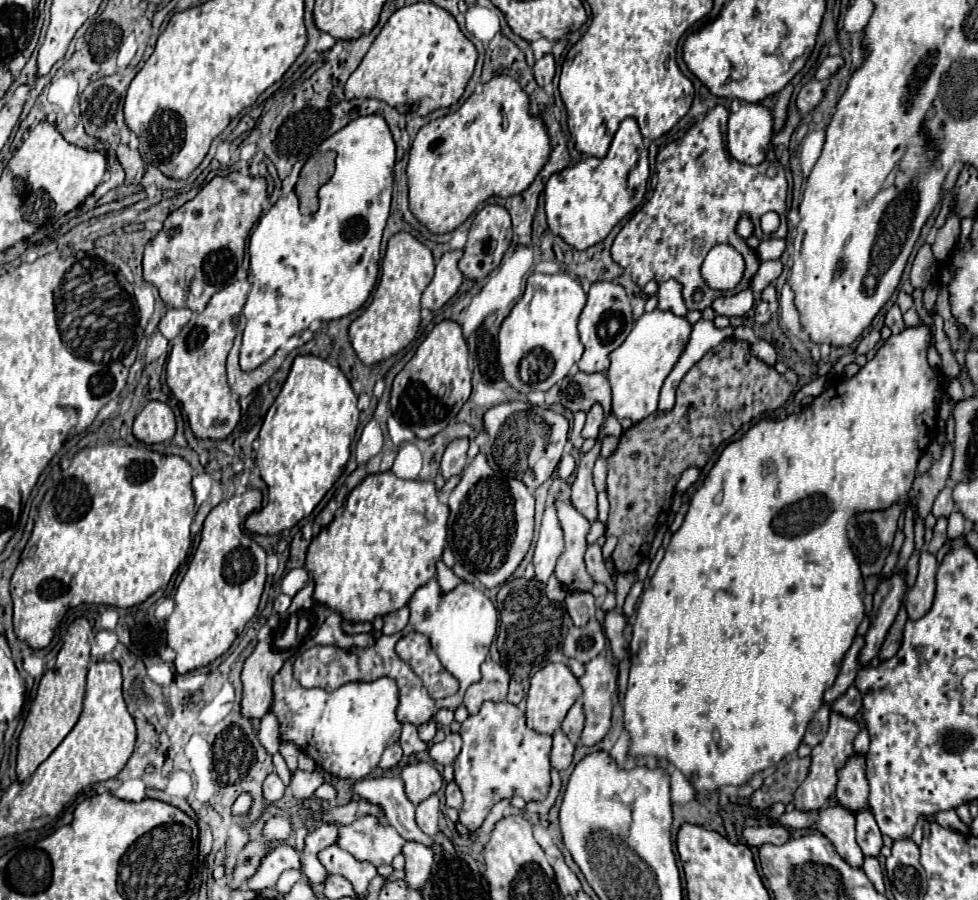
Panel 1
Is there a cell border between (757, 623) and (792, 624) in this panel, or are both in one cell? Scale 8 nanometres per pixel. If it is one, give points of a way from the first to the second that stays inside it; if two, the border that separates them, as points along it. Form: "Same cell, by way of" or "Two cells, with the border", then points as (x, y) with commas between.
Same cell, by way of (765, 627)

